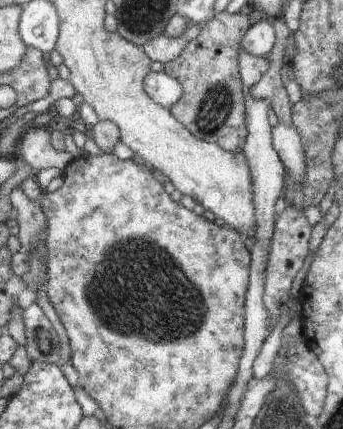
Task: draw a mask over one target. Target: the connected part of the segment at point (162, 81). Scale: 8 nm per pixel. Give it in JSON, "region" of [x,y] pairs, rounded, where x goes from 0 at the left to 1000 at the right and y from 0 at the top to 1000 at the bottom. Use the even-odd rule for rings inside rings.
{"region":[[[437,166],[417,189],[417,210],[443,235],[481,254],[499,254],[504,245],[519,249],[534,226],[528,193],[478,168]]]}

